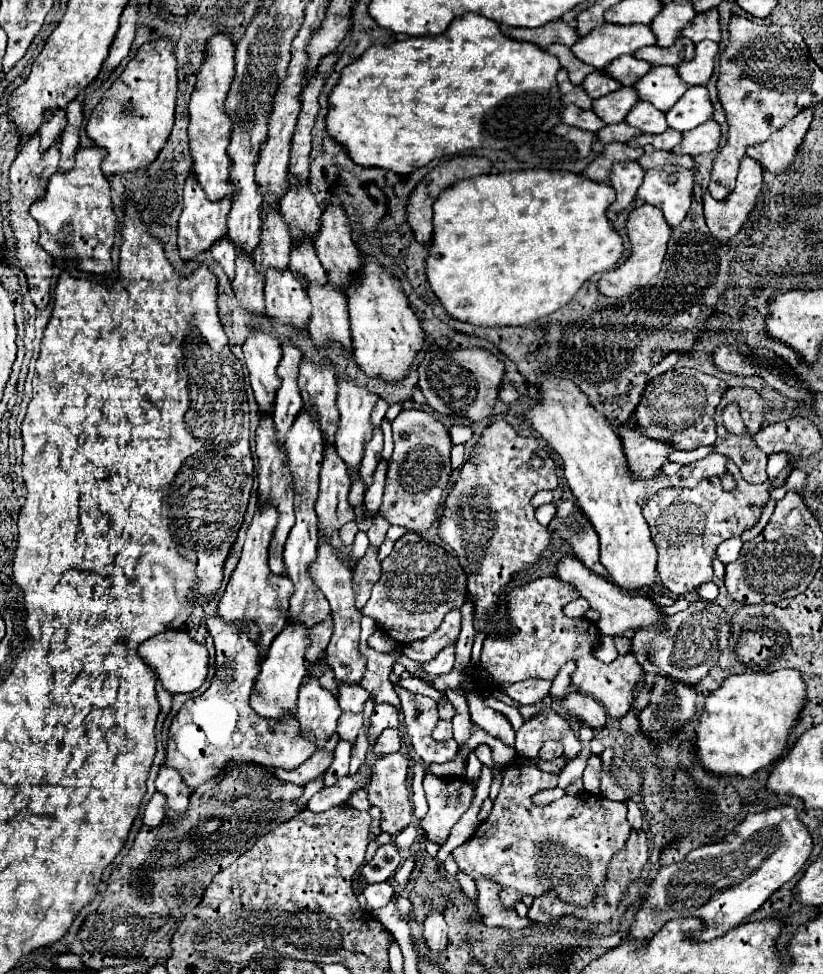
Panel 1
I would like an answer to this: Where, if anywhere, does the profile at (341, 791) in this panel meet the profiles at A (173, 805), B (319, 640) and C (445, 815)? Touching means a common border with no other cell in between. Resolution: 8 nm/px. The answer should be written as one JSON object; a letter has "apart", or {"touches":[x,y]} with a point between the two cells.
{"A":"apart","B":"apart","C":"apart"}

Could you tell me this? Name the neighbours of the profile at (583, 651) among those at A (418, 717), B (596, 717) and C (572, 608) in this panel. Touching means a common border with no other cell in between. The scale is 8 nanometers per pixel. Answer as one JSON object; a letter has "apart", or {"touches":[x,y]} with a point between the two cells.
{"A":"apart","B":{"touches":[592,698]},"C":{"touches":[567,614]}}

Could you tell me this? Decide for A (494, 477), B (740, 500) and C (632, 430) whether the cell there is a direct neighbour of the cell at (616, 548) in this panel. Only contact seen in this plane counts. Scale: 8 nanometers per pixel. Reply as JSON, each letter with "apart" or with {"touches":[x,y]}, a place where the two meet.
{"A":{"touches":[546,444]},"B":{"touches":[651,536]},"C":{"touches":[624,455]}}

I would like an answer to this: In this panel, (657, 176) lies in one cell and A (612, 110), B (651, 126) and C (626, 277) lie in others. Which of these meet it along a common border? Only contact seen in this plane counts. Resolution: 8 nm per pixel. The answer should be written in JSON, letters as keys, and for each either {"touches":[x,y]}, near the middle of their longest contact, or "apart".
{"A":"apart","B":"apart","C":{"touches":[660,210]}}

